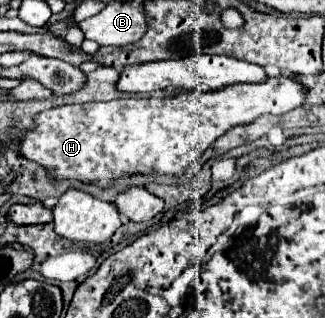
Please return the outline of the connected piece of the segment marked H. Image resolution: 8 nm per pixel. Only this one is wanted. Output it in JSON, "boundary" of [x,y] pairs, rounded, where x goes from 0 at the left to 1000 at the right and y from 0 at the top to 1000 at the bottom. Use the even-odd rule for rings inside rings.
{"boundary":[[[825,239],[806,264],[714,264],[658,289],[578,289],[511,308],[382,308],[338,321],[271,327],[191,327],[135,346],[111,365],[111,403],[68,440],[62,478],[148,528],[166,560],[234,560],[252,572],[289,572],[302,585],[338,585],[351,560],[406,541],[492,541],[492,547],[566,547],[566,535],[603,509],[622,478],[695,409],[732,390],[763,390],[800,358],[862,365],[942,321],[948,277],[892,239]]]}

